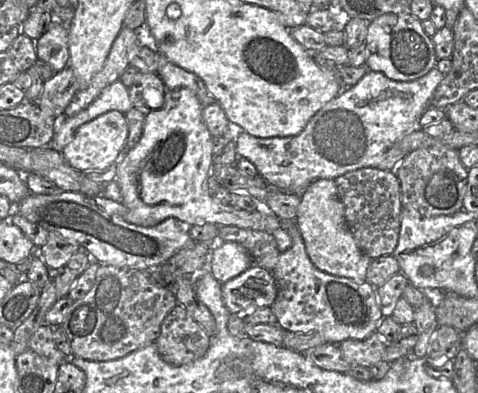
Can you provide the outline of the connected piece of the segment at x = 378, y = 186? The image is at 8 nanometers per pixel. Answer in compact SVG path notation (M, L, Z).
M365 167L348 172L335 181L347 225L358 247L372 260L392 255L398 244L403 210L400 181L395 172Z

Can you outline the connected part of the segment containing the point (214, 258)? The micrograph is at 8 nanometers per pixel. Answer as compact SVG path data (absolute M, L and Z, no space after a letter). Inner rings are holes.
M234 242L216 244L209 253L209 271L221 284L254 265L244 247Z

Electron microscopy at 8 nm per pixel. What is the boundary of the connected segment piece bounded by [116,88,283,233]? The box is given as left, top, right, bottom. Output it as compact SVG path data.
M187 88L167 89L164 105L146 114L142 136L135 147L118 160L116 181L126 207L126 221L155 226L169 217L191 225L211 223L272 233L283 227L273 212L263 214L220 203L208 192L207 177L214 164L213 141L203 120L203 106Z

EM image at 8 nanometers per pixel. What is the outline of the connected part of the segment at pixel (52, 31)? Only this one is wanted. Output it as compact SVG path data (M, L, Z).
M54 19L47 31L35 41L39 60L47 62L57 72L69 66L68 28Z

